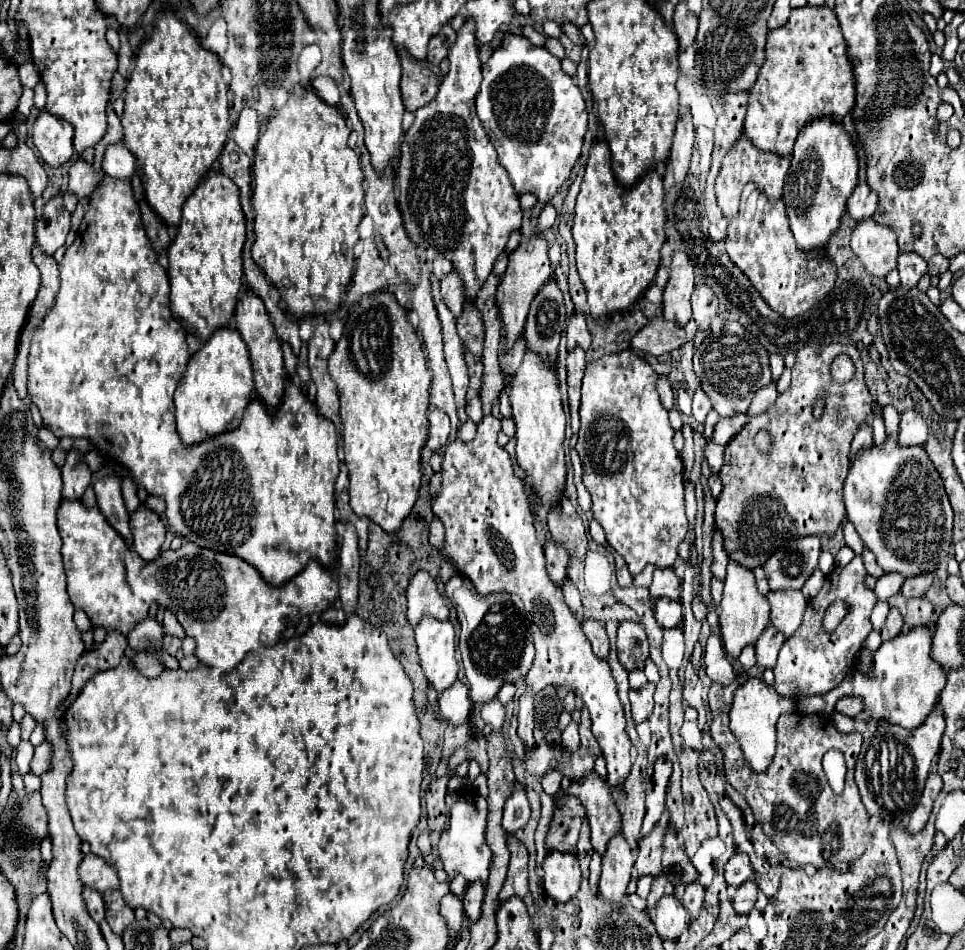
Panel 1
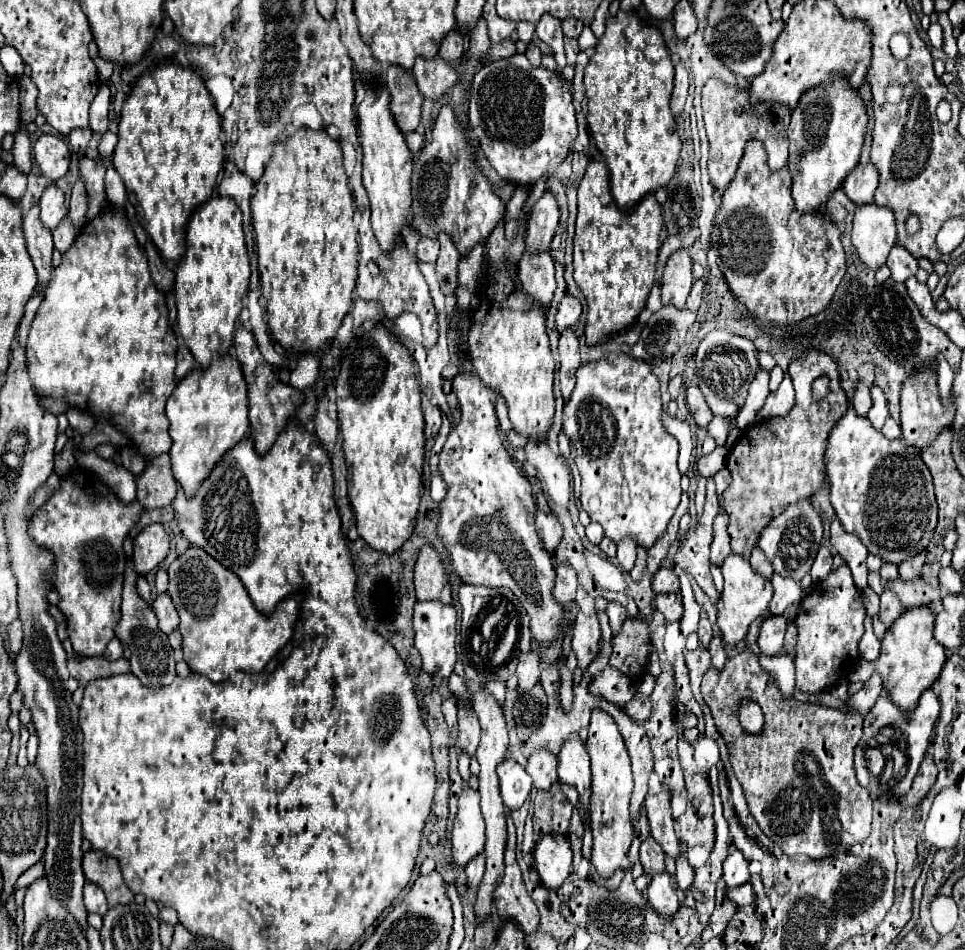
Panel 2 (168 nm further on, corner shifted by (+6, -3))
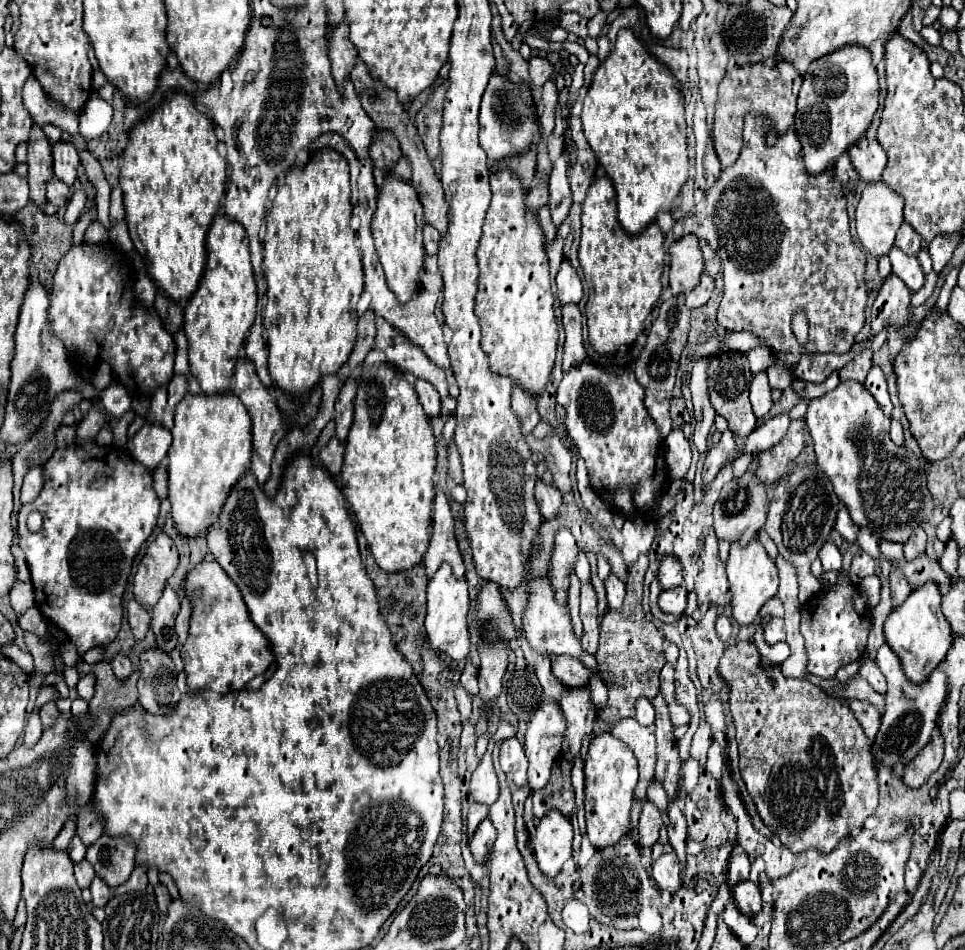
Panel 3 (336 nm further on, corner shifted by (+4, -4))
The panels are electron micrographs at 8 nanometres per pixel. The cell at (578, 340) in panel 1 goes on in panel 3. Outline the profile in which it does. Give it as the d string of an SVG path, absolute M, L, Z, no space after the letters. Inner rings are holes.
M563 260L555 282L557 282L557 298L559 298L561 306L579 304L579 300L583 296L583 286L581 286L577 272L571 268L571 264L567 260Z

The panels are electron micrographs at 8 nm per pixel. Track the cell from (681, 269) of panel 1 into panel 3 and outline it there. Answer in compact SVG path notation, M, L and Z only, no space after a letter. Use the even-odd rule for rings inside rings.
M693 234L675 240L669 246L669 286L673 296L689 294L703 272L703 256Z

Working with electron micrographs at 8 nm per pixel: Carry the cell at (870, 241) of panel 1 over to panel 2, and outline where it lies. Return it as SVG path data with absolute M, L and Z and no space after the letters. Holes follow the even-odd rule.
M875 203L859 205L853 217L851 241L859 253L859 259L877 269L885 263L891 247L897 239L895 215L889 207L879 207Z

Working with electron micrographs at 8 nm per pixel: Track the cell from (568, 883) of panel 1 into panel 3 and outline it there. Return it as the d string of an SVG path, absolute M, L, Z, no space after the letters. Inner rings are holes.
M549 812L539 822L537 834L533 838L533 852L539 864L539 870L547 878L555 878L561 872L565 860L571 858L573 842L573 828L569 818L559 816L559 812Z

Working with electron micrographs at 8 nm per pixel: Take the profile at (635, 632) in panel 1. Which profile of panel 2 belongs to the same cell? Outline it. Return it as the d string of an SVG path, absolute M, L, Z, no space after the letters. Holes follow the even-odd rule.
M609 601L609 605L607 605L607 615L609 615L609 623L611 623L613 633L621 631L623 619L627 617L627 609L625 609L621 603L611 603L611 601Z

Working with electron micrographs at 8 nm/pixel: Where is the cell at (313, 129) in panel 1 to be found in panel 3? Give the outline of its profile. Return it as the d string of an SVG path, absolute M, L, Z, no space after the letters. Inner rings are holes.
M321 148L315 154L311 154L309 162L305 166L291 166L285 176L283 182L277 184L277 196L273 200L271 210L267 212L267 234L263 240L263 248L265 248L265 258L263 258L263 274L267 280L267 306L263 312L263 326L267 328L267 348L269 348L269 372L273 382L283 388L289 394L303 394L309 392L321 376L325 374L335 374L339 370L339 366L349 358L349 352L353 350L355 338L357 338L357 312L355 306L359 302L359 296L363 292L363 264L361 264L361 254L359 254L359 246L355 244L355 232L351 230L351 200L349 200L349 164L345 160L343 154L339 154L333 148Z

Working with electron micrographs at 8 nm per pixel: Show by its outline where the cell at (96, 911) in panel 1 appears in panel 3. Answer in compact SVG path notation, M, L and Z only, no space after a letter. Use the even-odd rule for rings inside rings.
M93 878L93 882L91 882L91 886L89 886L89 890L91 890L91 902L93 902L93 906L95 908L105 908L105 904L109 902L109 898L111 898L111 890L109 890L109 886L101 880L101 878Z

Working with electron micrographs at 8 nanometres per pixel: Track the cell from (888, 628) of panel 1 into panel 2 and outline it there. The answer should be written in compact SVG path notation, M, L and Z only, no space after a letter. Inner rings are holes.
M885 589L881 593L881 611L879 611L879 617L885 623L885 627L889 627L901 613L903 613L903 607L899 603L899 597L893 591Z

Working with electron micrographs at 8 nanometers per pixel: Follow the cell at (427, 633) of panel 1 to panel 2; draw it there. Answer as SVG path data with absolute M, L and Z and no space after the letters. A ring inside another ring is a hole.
M423 601L415 603L415 615L413 615L413 627L415 627L415 647L419 649L423 657L423 671L429 673L435 679L445 679L453 673L453 667L457 663L457 651L455 651L455 637L457 637L457 611L453 603L439 603L439 601Z

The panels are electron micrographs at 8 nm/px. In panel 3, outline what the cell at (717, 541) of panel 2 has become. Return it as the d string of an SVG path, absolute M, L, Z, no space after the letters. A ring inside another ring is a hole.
M753 464L739 480L731 480L721 490L721 496L713 510L713 528L719 540L727 540L729 544L749 544L757 530L765 524L767 516L767 488L765 484L757 484L757 478L753 476Z

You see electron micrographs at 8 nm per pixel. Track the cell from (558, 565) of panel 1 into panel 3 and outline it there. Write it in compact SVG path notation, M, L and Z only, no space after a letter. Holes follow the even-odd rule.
M537 480L535 484L535 500L539 504L539 510L545 520L553 520L559 514L561 508L561 492L553 484L543 484Z

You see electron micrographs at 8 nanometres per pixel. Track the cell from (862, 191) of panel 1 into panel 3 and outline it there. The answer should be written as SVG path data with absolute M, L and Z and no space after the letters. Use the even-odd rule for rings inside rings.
M863 136L859 144L855 144L849 150L849 158L861 180L865 180L867 184L881 180L883 168L887 164L887 156L885 150L877 144L877 140L867 140Z

